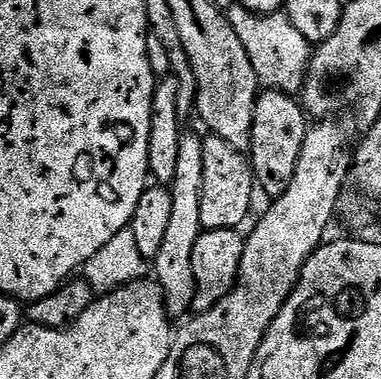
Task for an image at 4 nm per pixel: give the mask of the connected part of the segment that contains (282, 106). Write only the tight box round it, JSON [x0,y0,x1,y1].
[250,89,310,199]

